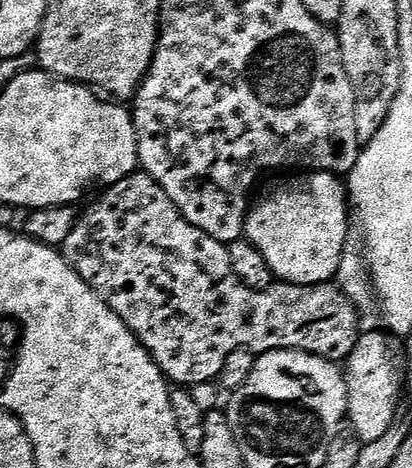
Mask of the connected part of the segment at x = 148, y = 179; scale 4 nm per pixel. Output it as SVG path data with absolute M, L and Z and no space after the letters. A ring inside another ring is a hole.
M143 172L131 174L128 178L123 178L121 182L115 182L112 186L107 187L103 193L104 195L89 208L88 212L85 215L83 213L77 219L76 226L62 245L64 259L74 268L74 272L78 272L78 276L82 276L82 280L86 280L86 284L90 284L92 291L128 325L134 337L148 349L149 356L160 366L161 372L164 373L169 383L180 388L215 383L224 367L224 358L239 350L250 350L257 356L271 350L301 350L319 358L325 358L328 362L347 363L350 352L354 352L360 339L362 319L351 298L348 297L348 293L341 290L339 285L323 282L317 286L299 286L293 282L277 281L276 285L268 290L246 288L246 284L242 284L242 280L238 280L238 272L234 272L230 260L226 257L225 243L214 240L206 232L194 228L194 224L190 224L182 216L182 212L174 204L174 200L170 200L170 196L164 191L162 184L155 182L149 174Z

